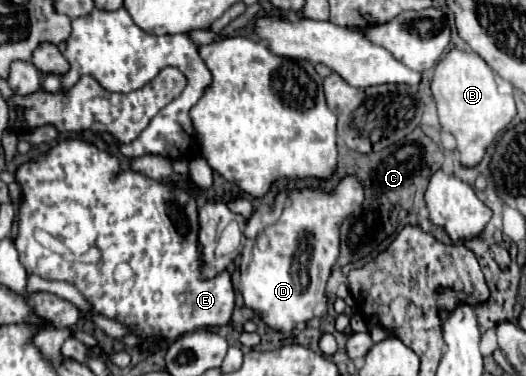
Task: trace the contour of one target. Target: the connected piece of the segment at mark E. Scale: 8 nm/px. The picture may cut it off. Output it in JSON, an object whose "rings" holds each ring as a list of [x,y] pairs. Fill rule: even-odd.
{"rings":[[[64,138],[60,140],[56,146],[52,146],[44,156],[38,156],[30,162],[24,162],[18,166],[16,170],[16,182],[22,186],[22,204],[20,204],[20,232],[18,232],[18,238],[16,238],[16,248],[20,252],[20,260],[26,268],[28,274],[38,274],[46,280],[64,280],[64,282],[70,282],[74,284],[80,294],[90,302],[92,306],[92,312],[98,312],[110,320],[116,320],[116,322],[122,322],[124,326],[132,328],[132,332],[140,338],[144,338],[142,342],[142,352],[148,352],[154,348],[156,342],[148,342],[148,338],[156,338],[156,340],[164,340],[164,342],[170,342],[186,332],[194,332],[198,328],[212,328],[212,326],[226,326],[232,318],[232,312],[234,312],[234,288],[232,288],[232,282],[230,282],[230,274],[224,270],[220,272],[218,276],[214,278],[202,278],[202,270],[200,270],[200,250],[198,250],[198,208],[196,208],[196,200],[194,200],[194,194],[188,192],[186,186],[182,184],[170,184],[170,182],[158,182],[158,180],[152,180],[140,172],[134,172],[134,170],[122,170],[120,168],[120,160],[118,156],[106,152],[106,150],[100,150],[98,146],[94,146],[92,142],[88,140],[80,140],[80,138]],[[34,228],[40,228],[44,232],[48,232],[58,244],[60,248],[48,248],[40,242],[36,242],[34,238]],[[90,248],[98,248],[102,252],[102,258],[100,262],[82,262],[78,260],[78,256],[84,256]],[[126,262],[130,268],[132,268],[132,276],[124,282],[118,282],[116,280],[116,268]],[[154,292],[160,292],[160,300],[156,302],[154,300]]]}

